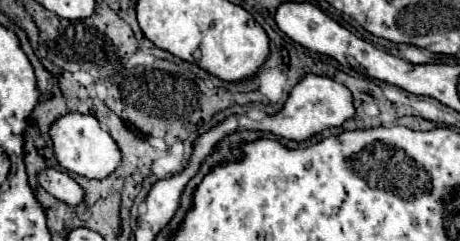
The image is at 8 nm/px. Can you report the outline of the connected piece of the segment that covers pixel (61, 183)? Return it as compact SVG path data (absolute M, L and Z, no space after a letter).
M48 168L48 170L44 170L44 174L38 174L38 182L40 182L40 186L44 190L48 190L48 194L52 194L54 198L58 198L58 200L62 200L66 204L74 206L74 204L82 202L84 190L66 172Z

